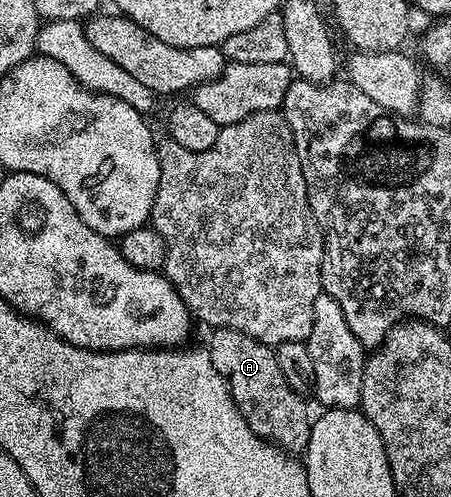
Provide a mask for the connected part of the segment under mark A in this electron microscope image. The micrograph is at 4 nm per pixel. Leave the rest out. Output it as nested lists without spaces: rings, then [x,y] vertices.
[[[213,329],[210,334],[207,348],[211,363],[229,384],[235,407],[247,419],[251,431],[290,455],[304,454],[313,421],[305,406],[306,398],[287,387],[273,349],[251,335],[243,335],[243,331]]]

